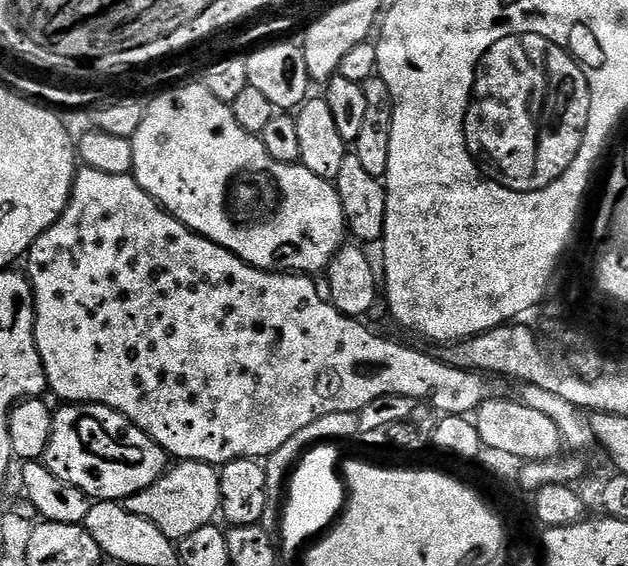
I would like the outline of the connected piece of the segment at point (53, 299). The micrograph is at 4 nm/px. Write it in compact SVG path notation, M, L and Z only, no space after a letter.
M88 166L76 169L75 183L65 212L32 244L26 255L26 262L25 273L31 279L31 289L35 292L35 343L47 373L50 393L63 398L59 400L67 404L108 406L121 412L175 460L207 462L216 468L222 468L238 458L267 460L270 454L278 455L283 445L297 436L297 432L321 420L321 416L337 412L353 414L373 404L373 400L390 394L400 394L403 398L416 400L428 398L443 416L474 415L489 394L488 379L482 373L460 370L446 360L439 359L438 362L437 359L430 358L419 350L410 350L399 342L386 342L381 335L366 330L362 321L350 318L335 306L322 301L317 296L310 277L258 270L248 262L241 261L236 254L194 234L189 227L168 214L158 202L154 202L131 174L109 176Z

